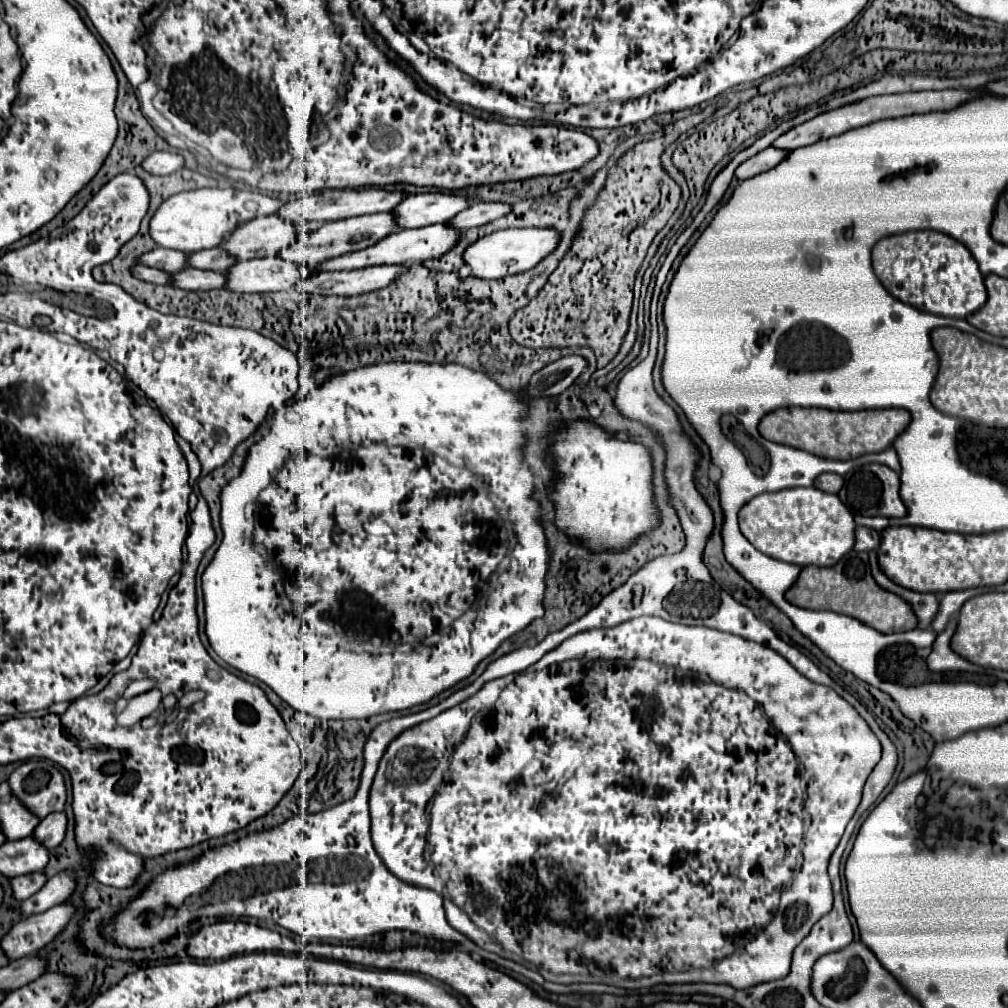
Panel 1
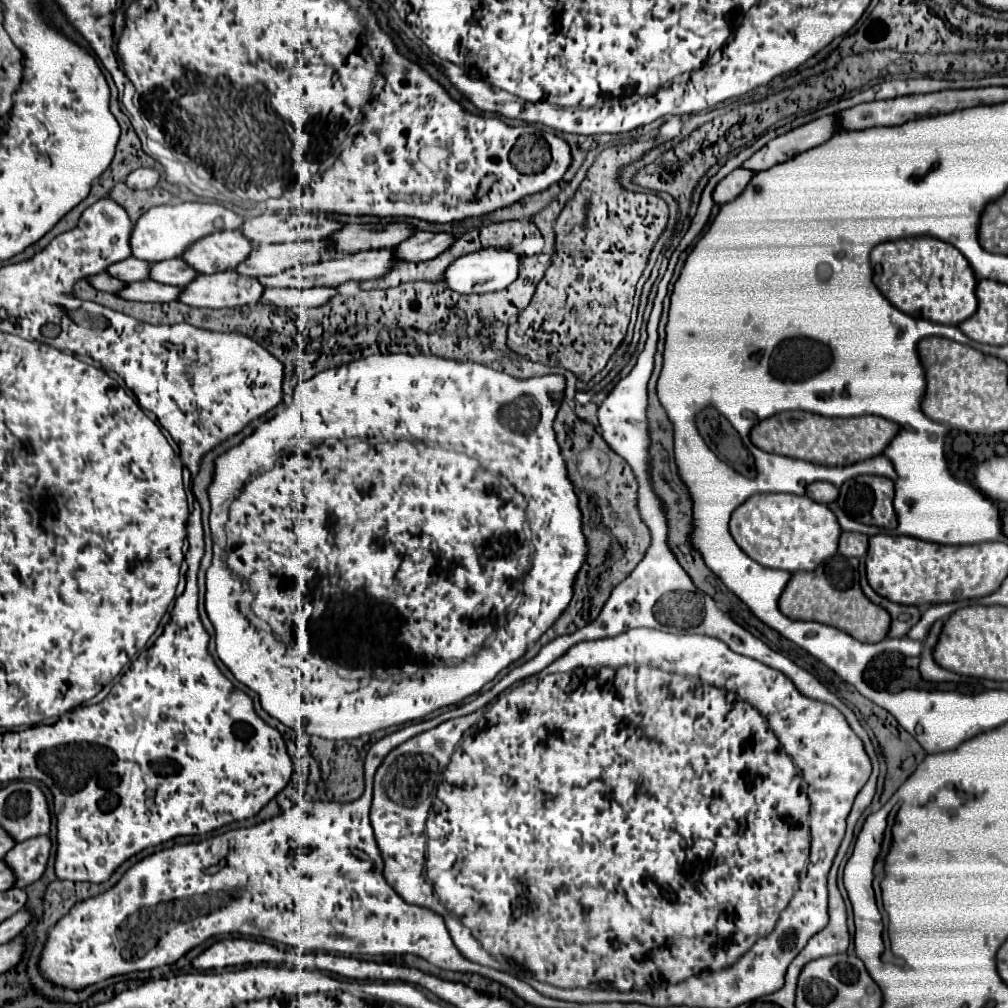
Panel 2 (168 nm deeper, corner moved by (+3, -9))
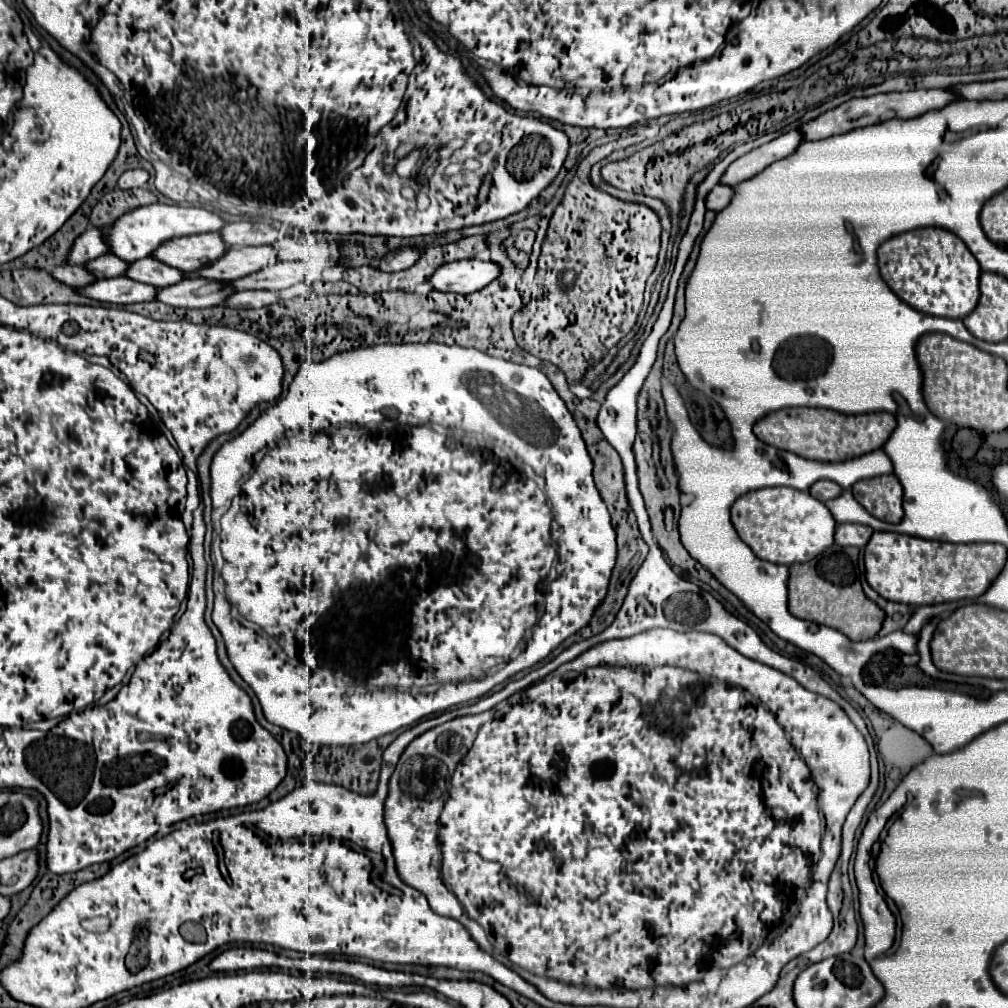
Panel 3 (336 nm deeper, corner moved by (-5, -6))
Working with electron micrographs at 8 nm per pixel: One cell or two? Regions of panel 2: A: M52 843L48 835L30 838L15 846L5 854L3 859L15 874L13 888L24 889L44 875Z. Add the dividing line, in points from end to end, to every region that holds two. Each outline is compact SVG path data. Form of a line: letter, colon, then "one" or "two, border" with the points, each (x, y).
A: one

